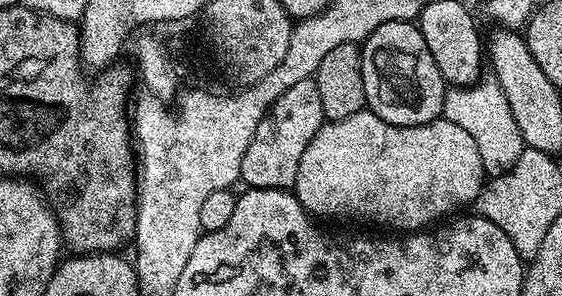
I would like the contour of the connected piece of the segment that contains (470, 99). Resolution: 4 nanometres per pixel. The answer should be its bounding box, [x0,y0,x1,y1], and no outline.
[441,79,525,177]

